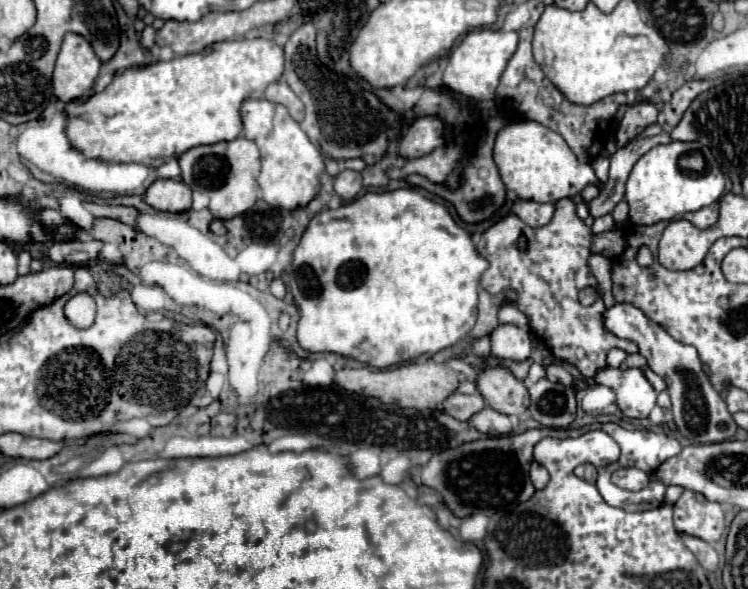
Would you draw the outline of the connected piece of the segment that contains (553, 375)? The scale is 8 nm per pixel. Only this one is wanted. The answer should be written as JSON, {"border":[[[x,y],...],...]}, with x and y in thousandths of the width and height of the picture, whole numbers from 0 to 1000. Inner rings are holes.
{"border":[[[738,618],[738,621],[730,625],[730,642],[738,645],[738,649],[749,649],[749,652],[754,652],[759,659],[767,655],[767,642],[751,621],[743,621],[743,618]]]}

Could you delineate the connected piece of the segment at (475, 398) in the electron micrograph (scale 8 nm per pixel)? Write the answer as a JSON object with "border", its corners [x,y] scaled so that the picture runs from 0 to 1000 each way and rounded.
{"border":[[[604,669],[594,683],[594,699],[607,706],[610,713],[628,713],[636,699],[647,693],[647,676],[642,669]]]}

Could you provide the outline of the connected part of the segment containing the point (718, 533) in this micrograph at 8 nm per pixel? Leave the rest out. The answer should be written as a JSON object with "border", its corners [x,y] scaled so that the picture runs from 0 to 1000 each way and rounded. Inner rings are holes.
{"border":[[[914,832],[901,856],[901,896],[909,907],[936,913],[941,920],[960,920],[968,907],[968,866],[957,852],[947,852],[939,839]]]}

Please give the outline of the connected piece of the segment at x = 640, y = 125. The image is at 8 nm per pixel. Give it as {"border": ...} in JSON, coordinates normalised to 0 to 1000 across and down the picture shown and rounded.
{"border":[[[850,173],[850,177],[840,180],[837,194],[826,214],[826,228],[824,228],[826,248],[834,248],[840,238],[853,231],[864,214],[877,211],[880,197],[882,197],[882,187],[872,173]]]}

